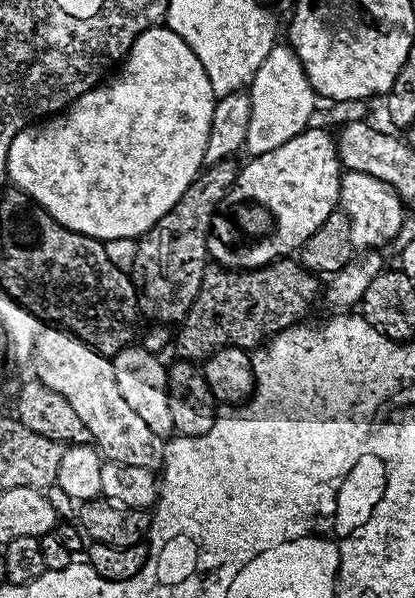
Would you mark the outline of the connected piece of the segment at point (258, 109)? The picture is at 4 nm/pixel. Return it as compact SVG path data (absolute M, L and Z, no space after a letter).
M276 43L257 68L250 81L248 94L251 101L250 122L248 123L245 150L251 156L271 153L309 126L309 121L318 103L317 93L300 63L299 57L289 44Z

